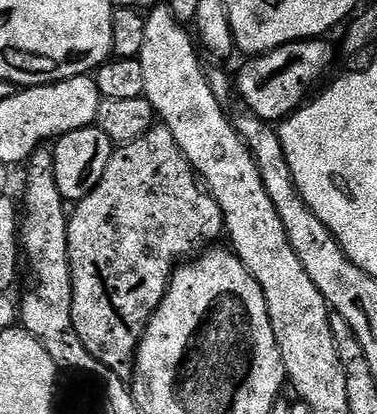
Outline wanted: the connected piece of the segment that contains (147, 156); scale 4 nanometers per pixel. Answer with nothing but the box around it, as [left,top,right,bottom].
[68,124,224,380]

